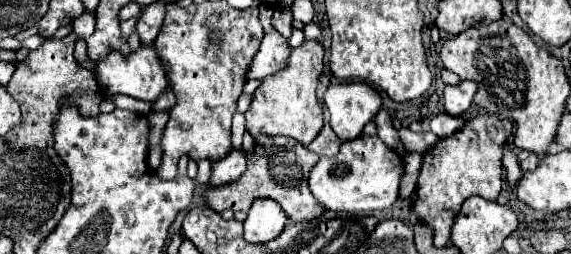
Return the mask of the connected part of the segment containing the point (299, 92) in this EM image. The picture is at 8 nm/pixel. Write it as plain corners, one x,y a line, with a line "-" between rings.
303,41
303,47
291,49
289,67
261,81
259,89
253,93
253,103
247,117
247,131
253,139
259,135
285,135
293,137
301,145
309,145
323,127
323,107
315,97
319,75
323,71
323,47
317,41

